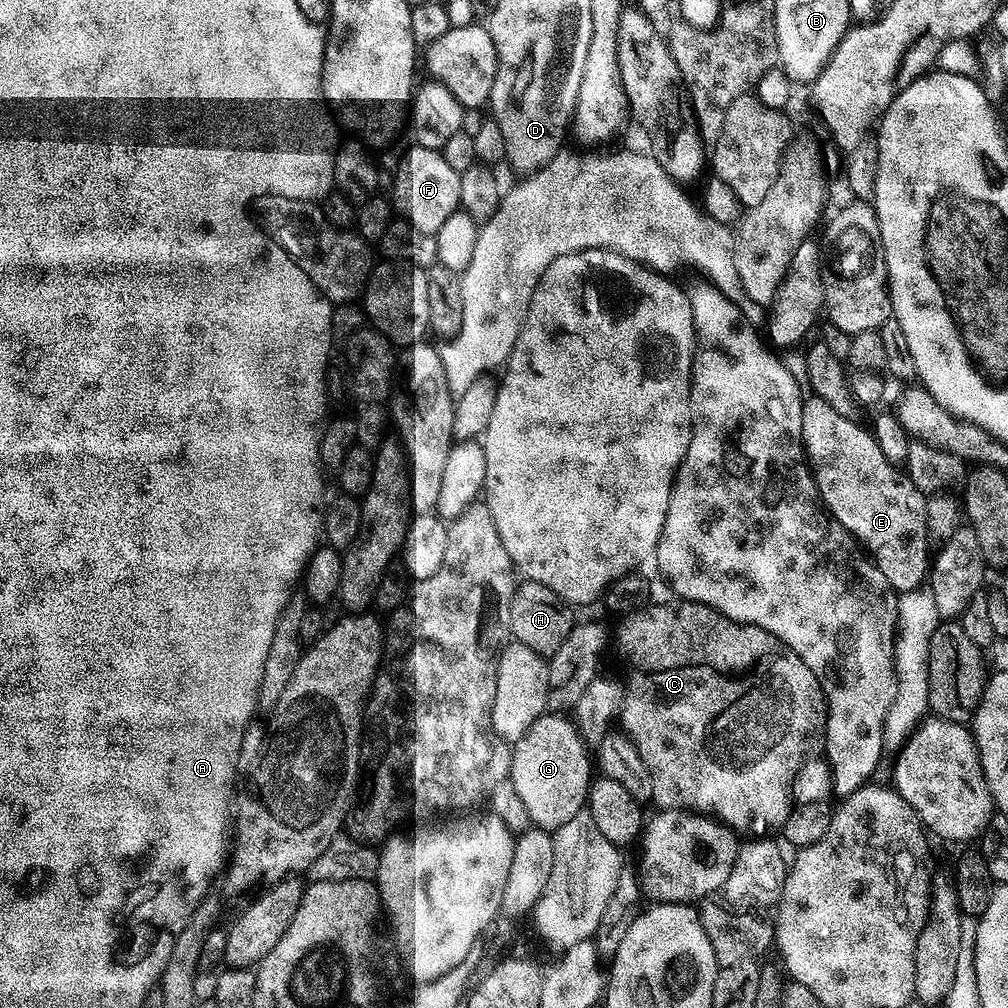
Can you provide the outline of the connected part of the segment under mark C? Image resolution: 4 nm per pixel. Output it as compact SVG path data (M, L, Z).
M680 600L676 604L664 604L661 608L652 608L649 612L636 610L627 617L620 636L628 643L632 654L632 673L626 679L624 702L618 713L619 723L623 731L632 739L638 754L642 754L642 762L646 762L646 770L650 770L652 783L651 803L660 810L687 810L707 814L722 824L728 825L733 832L748 838L764 838L777 830L783 829L788 809L794 801L790 795L792 783L802 770L805 760L813 755L812 747L821 743L824 727L828 721L828 703L824 701L824 692L816 683L813 674L777 636L762 630L753 624L740 624L715 612L705 604L693 604L691 600Z

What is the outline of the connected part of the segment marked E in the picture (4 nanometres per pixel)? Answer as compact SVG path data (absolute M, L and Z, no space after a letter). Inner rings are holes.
M809 395L802 406L804 455L816 479L821 505L833 521L844 527L857 545L871 557L876 568L882 570L891 591L897 594L917 591L930 572L930 537L926 526L928 496L914 486L904 470L889 462L886 454L878 450L878 442L872 437L871 431L856 422L853 417L838 414L838 410L814 395Z

